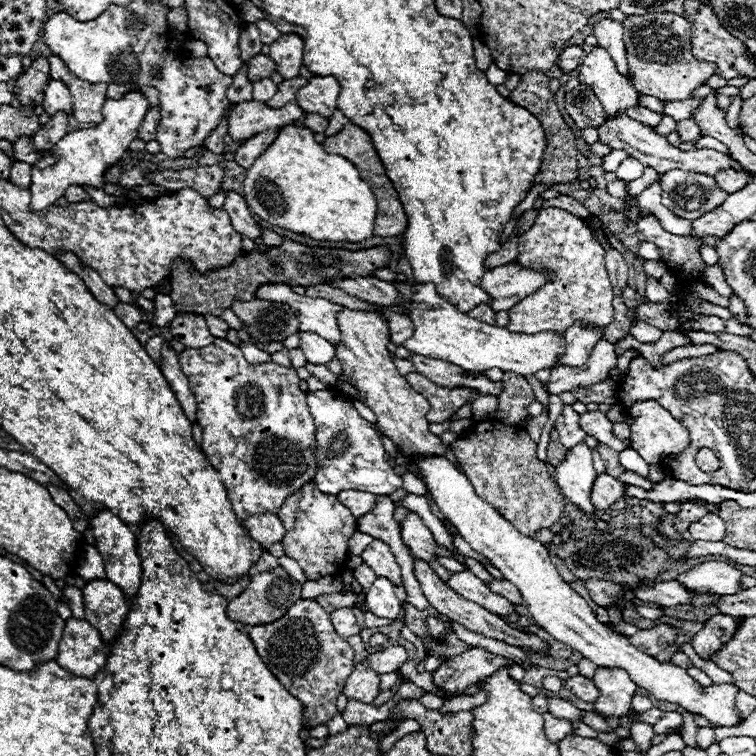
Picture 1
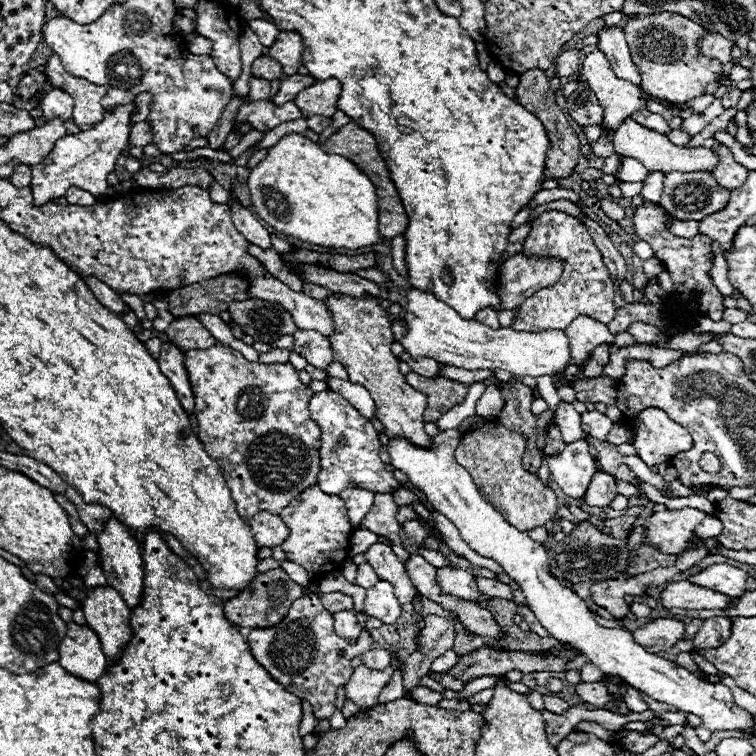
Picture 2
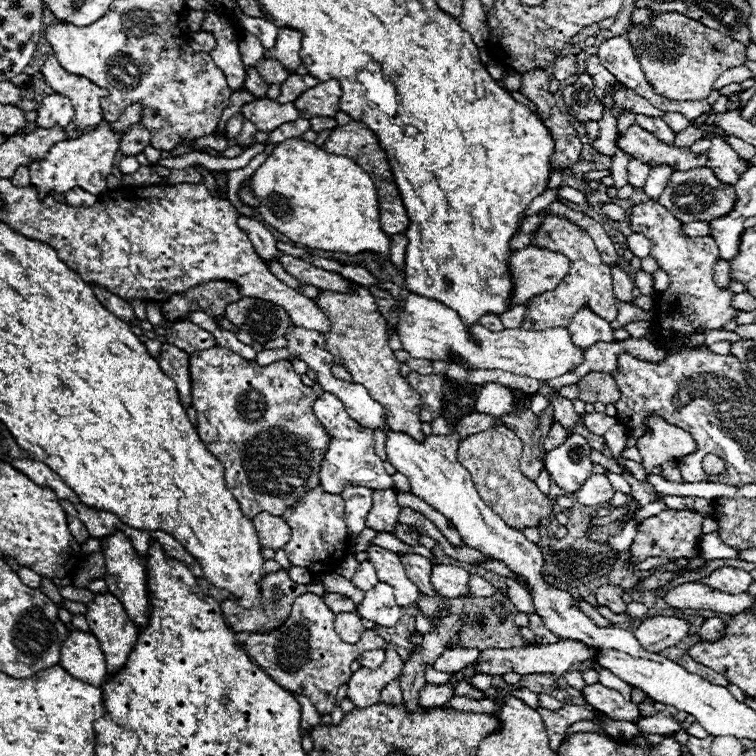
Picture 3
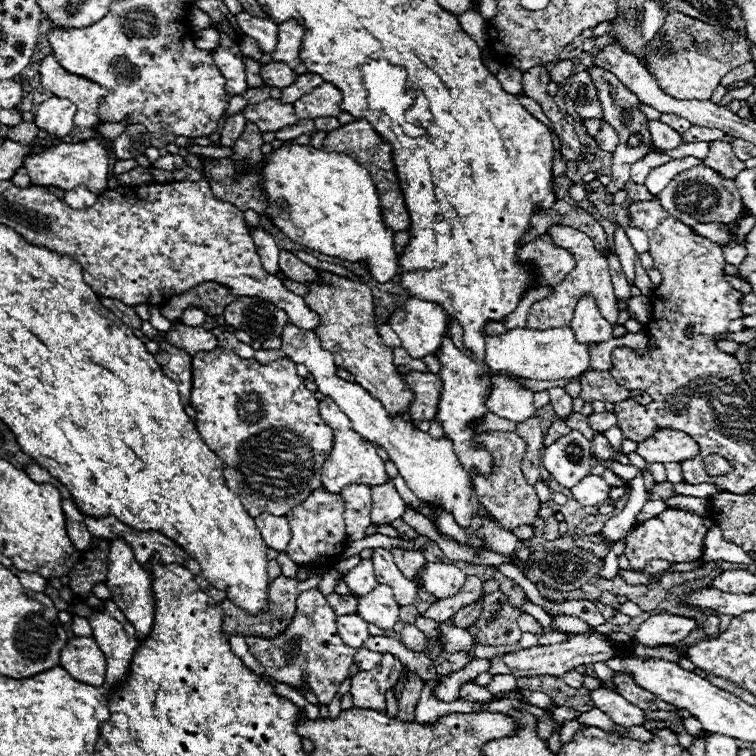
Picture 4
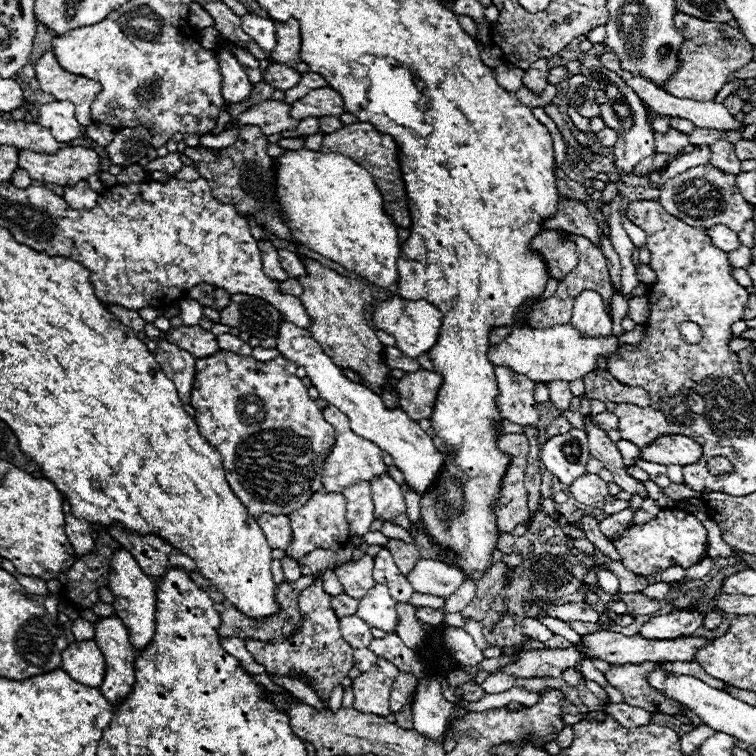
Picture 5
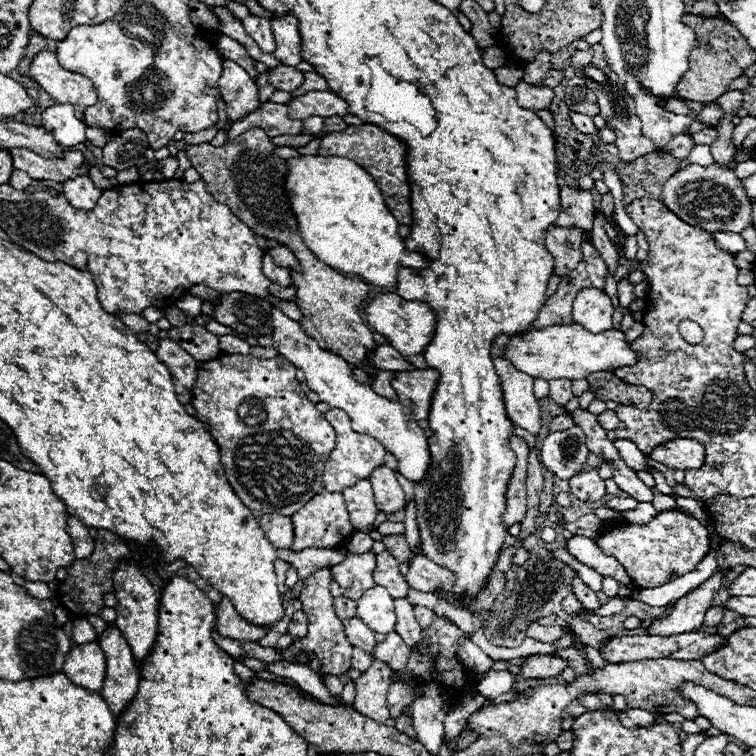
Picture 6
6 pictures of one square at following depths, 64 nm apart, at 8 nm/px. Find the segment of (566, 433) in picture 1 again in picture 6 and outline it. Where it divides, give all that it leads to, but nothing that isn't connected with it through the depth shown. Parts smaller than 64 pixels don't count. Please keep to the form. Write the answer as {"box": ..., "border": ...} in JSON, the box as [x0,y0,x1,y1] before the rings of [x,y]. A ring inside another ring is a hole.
{"box":[550,380,574,406],"border":[[[550,380],[550,398],[558,404],[558,406],[566,406],[570,398],[574,398],[572,394],[572,382],[570,380]]]}

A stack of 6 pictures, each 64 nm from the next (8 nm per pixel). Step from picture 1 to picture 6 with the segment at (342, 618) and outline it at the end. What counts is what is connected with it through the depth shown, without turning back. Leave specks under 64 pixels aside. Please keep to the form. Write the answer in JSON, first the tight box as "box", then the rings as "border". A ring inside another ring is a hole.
{"box":[342,618,376,654],"border":[[[348,618],[348,620],[342,620],[344,628],[346,628],[346,638],[350,640],[350,644],[354,648],[362,648],[366,650],[368,654],[372,654],[372,648],[376,644],[374,640],[374,632],[358,618]]]}

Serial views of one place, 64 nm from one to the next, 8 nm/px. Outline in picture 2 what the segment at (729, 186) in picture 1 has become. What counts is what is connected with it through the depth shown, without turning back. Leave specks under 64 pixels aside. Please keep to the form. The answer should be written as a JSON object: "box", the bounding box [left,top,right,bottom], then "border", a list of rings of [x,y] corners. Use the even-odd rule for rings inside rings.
{"box":[712,140,748,190],"border":[[[715,140],[712,150],[720,154],[720,162],[718,162],[718,166],[714,168],[714,172],[712,172],[714,178],[718,180],[718,184],[722,184],[722,188],[730,188],[730,190],[740,188],[742,182],[746,182],[748,170],[746,170],[744,166],[740,166],[740,164],[732,158],[732,152],[717,140]]]}

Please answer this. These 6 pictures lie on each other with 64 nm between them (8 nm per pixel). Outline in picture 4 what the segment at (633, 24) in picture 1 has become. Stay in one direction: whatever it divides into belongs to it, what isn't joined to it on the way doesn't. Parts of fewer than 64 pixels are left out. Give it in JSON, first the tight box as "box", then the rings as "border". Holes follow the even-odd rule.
{"box":[644,12,750,100],"border":[[[670,12],[658,36],[646,46],[644,64],[668,96],[684,100],[710,100],[720,78],[750,60],[750,40],[738,36],[738,32],[710,26],[682,12]]]}

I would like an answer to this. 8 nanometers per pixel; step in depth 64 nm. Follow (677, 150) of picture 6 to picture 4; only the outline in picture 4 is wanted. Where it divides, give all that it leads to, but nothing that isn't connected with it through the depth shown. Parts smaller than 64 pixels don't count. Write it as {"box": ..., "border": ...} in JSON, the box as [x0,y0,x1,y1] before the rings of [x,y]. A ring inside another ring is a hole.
{"box":[646,120,680,150],"border":[[[648,120],[646,126],[648,126],[648,132],[658,148],[674,150],[680,146],[680,134],[676,130],[672,130],[670,126],[662,124],[660,120]]]}

